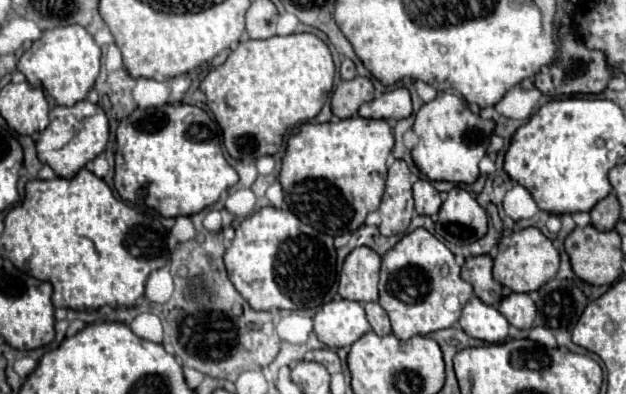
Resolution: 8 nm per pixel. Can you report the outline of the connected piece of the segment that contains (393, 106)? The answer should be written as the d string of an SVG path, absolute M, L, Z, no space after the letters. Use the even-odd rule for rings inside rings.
M396 88L392 92L386 92L380 98L374 98L372 102L360 106L358 114L362 118L384 118L384 120L408 118L412 114L410 92L406 88Z

